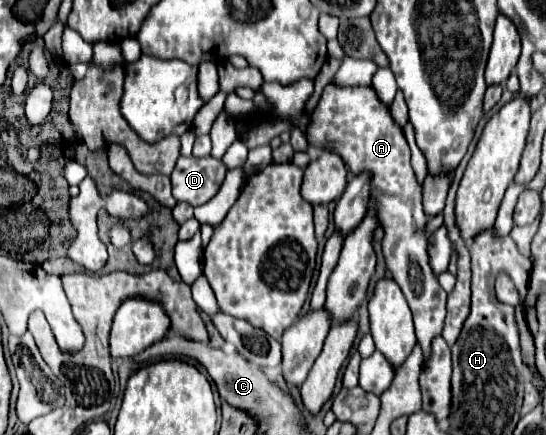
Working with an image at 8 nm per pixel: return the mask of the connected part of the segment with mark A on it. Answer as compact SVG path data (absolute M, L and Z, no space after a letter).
M327 84L311 114L307 140L311 146L323 146L337 152L351 174L363 170L373 174L369 204L375 206L381 226L385 228L385 262L413 312L417 344L423 350L423 362L427 362L431 358L431 342L443 330L447 294L439 286L437 276L431 276L431 268L427 268L427 234L423 232L427 216L421 204L421 186L415 180L409 146L401 128L391 120L389 108L377 98L373 88L341 88Z

